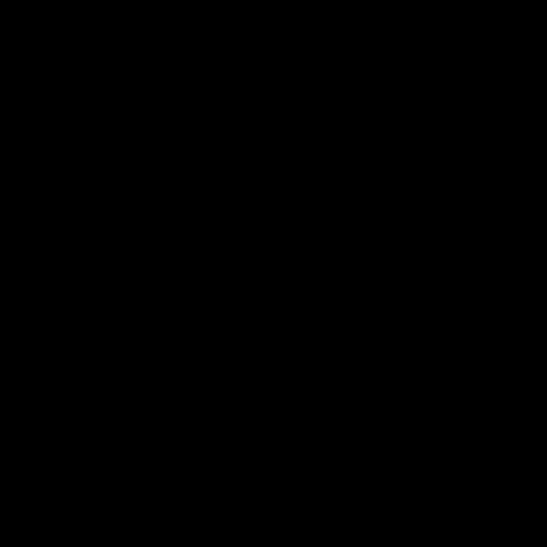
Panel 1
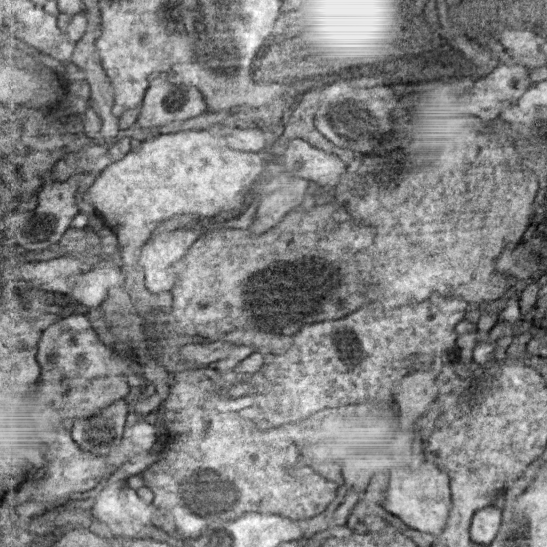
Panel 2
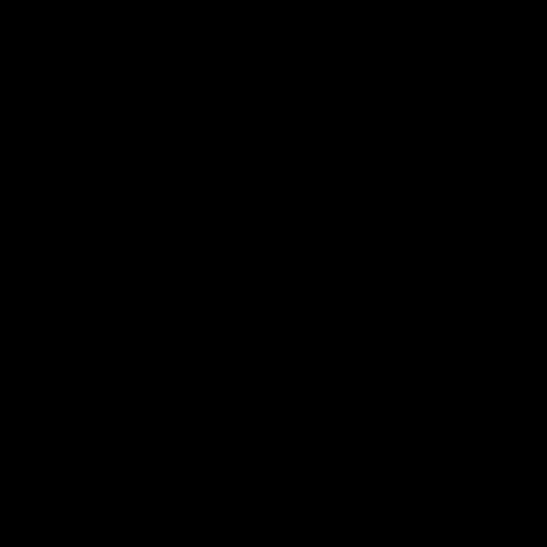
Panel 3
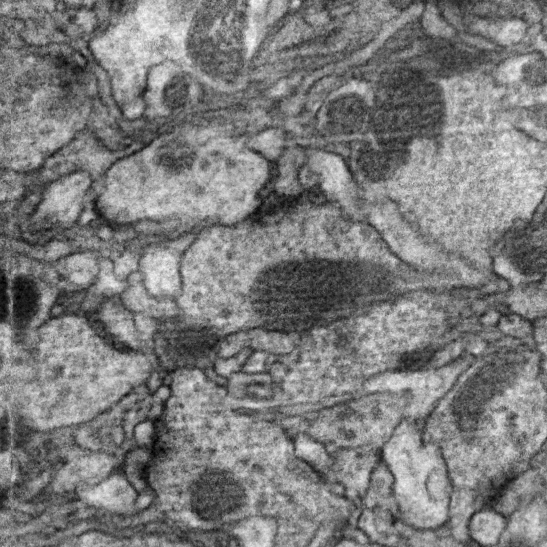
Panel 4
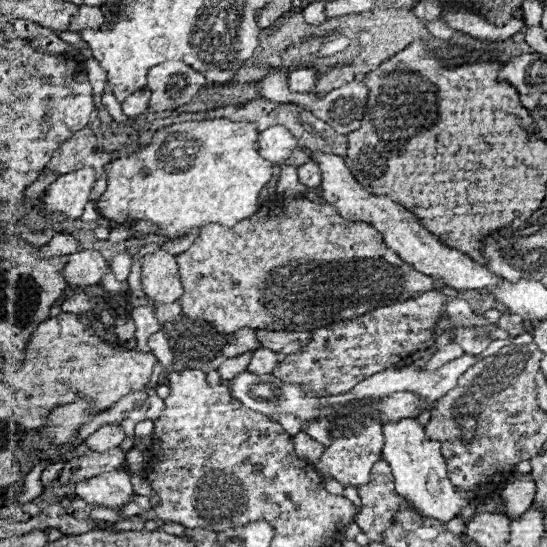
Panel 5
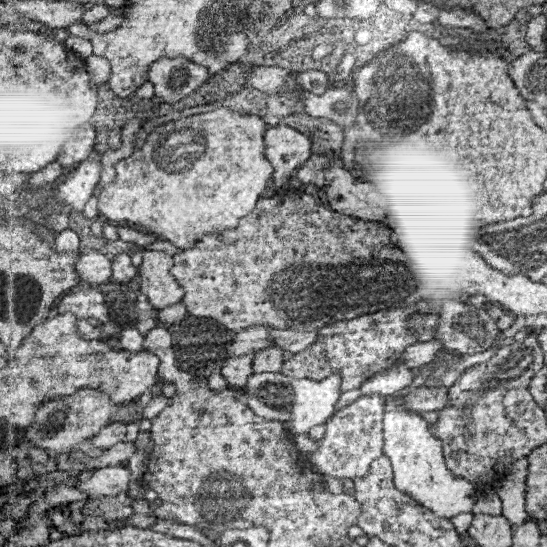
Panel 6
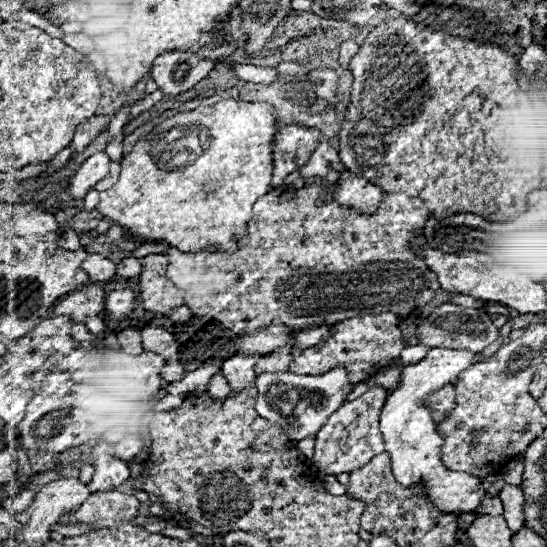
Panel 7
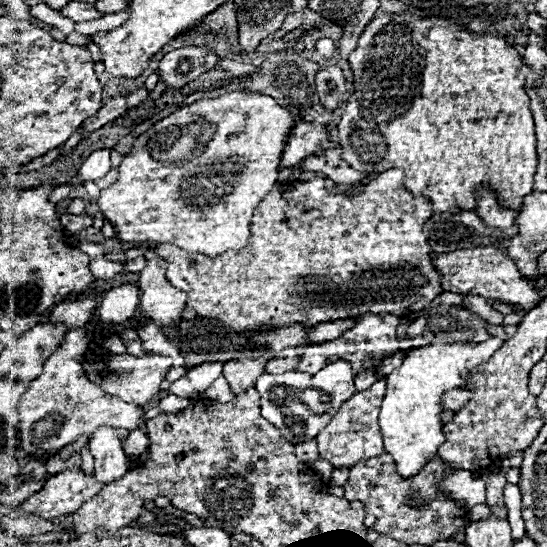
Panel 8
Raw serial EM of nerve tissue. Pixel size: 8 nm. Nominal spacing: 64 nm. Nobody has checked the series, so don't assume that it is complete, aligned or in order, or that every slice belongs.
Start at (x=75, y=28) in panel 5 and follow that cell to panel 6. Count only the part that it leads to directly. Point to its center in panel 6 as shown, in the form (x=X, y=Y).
(x=93, y=13)

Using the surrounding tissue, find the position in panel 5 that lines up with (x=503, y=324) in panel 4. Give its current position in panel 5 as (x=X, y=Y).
(x=503, y=324)

